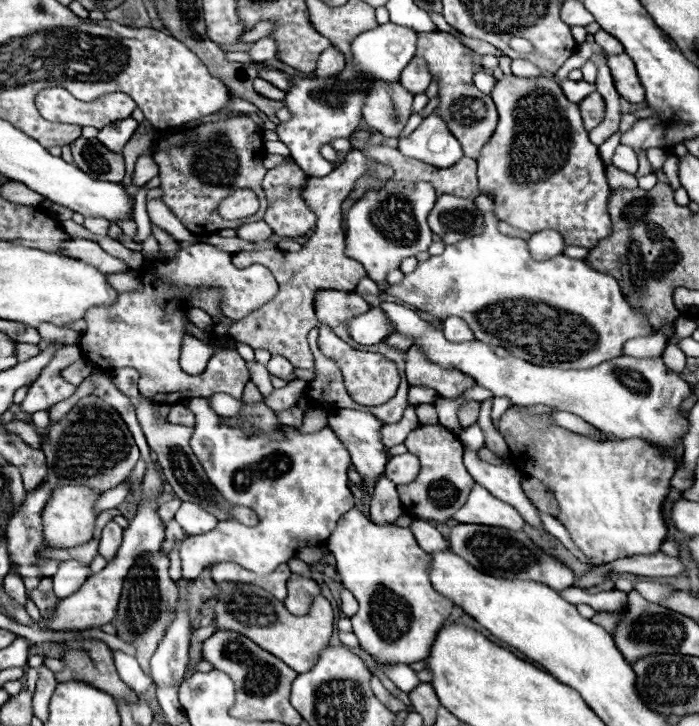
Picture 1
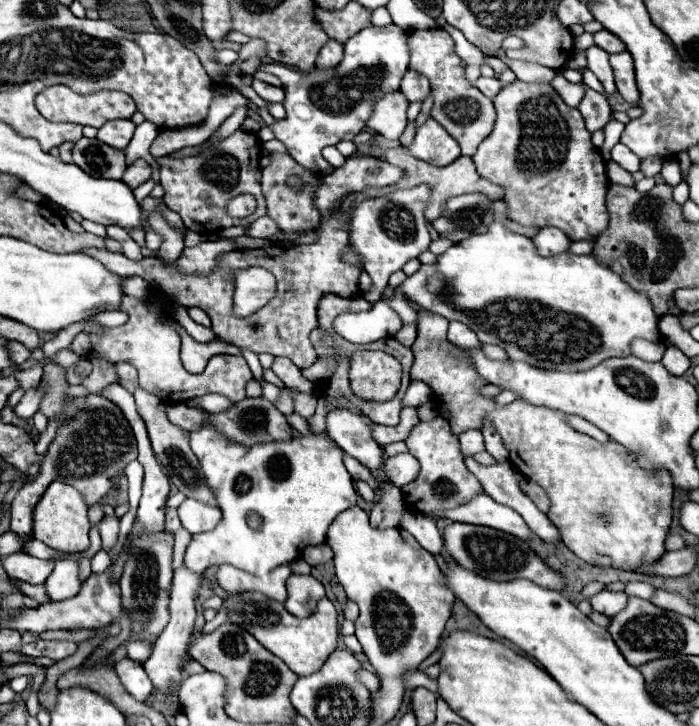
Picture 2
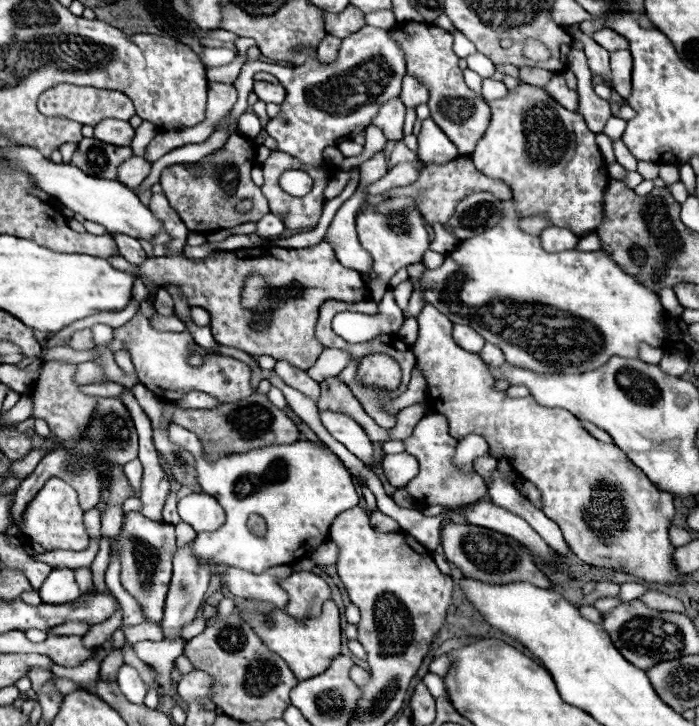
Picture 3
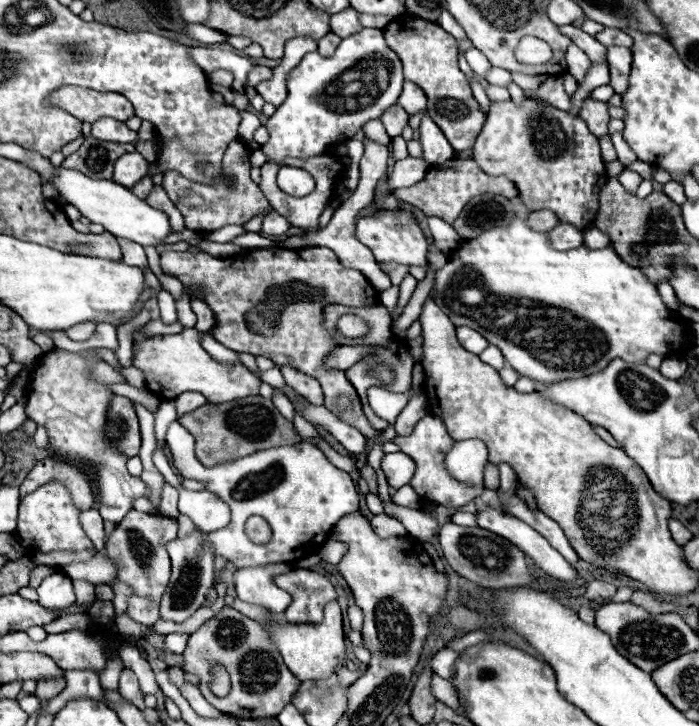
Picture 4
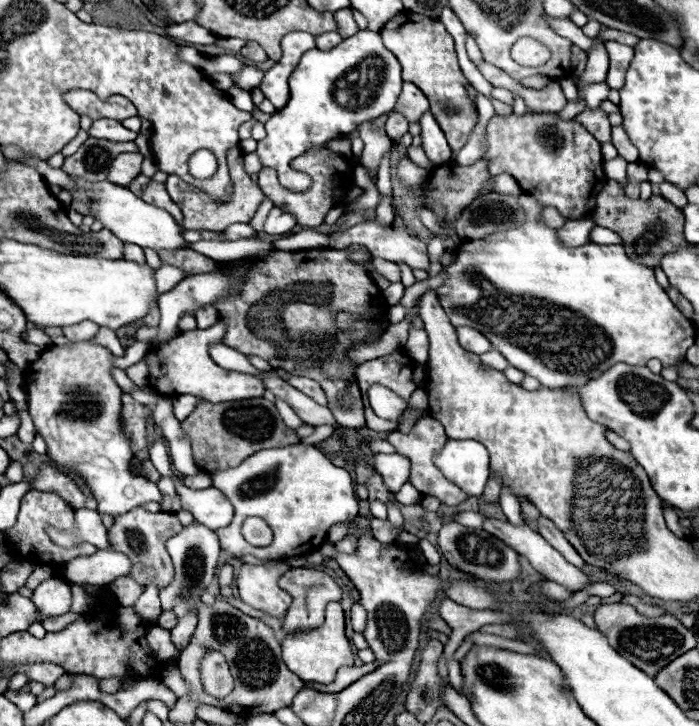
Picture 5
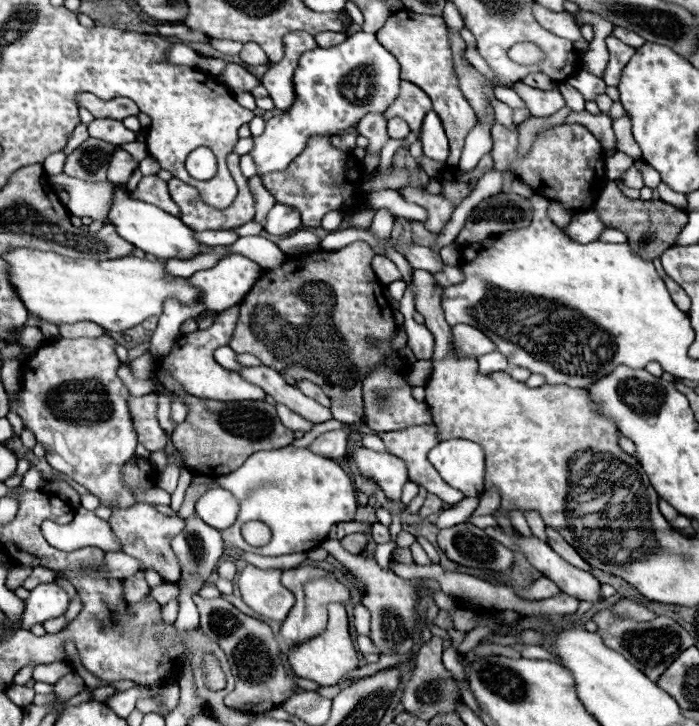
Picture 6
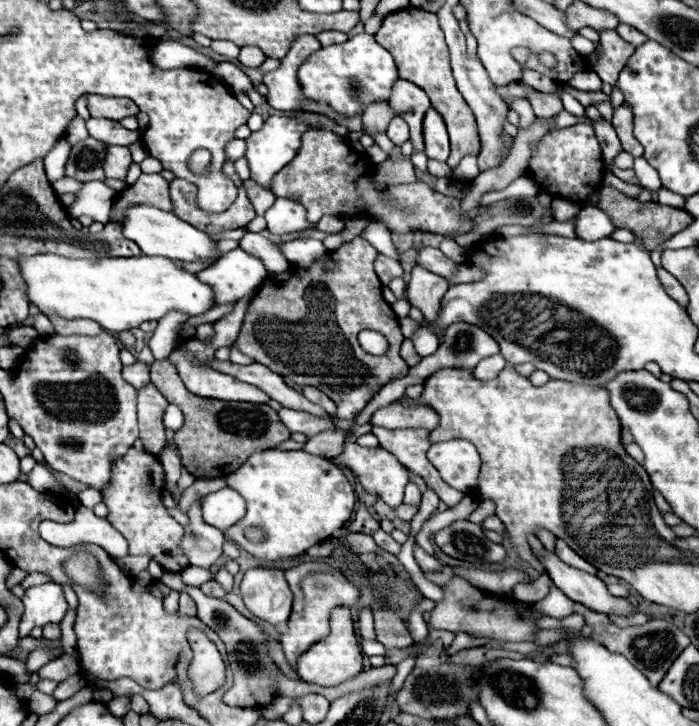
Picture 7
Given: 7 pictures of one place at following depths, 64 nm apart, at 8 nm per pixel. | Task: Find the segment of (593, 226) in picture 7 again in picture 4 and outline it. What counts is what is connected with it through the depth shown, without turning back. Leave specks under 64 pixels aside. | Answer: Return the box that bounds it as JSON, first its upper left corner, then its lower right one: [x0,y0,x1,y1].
[548,224,584,250]

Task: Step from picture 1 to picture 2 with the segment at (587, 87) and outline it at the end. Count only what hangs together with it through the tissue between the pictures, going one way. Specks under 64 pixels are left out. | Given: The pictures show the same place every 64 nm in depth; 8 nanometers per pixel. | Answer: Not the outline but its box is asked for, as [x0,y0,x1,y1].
[552,76,584,108]

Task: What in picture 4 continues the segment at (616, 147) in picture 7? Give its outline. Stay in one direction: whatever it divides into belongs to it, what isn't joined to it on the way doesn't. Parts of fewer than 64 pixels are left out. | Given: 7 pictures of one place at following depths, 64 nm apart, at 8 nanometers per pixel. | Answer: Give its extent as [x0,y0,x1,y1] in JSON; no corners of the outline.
[578,100,610,138]

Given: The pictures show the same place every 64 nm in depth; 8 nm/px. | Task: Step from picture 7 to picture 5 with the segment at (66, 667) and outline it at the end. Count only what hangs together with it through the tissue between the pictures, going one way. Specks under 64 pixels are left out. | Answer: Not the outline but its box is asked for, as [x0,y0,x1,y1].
[16,662,66,686]

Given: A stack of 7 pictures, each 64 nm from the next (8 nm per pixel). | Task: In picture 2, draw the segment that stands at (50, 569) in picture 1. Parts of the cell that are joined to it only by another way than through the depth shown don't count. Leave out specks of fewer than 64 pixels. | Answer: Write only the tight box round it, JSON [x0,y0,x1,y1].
[2,552,54,584]

